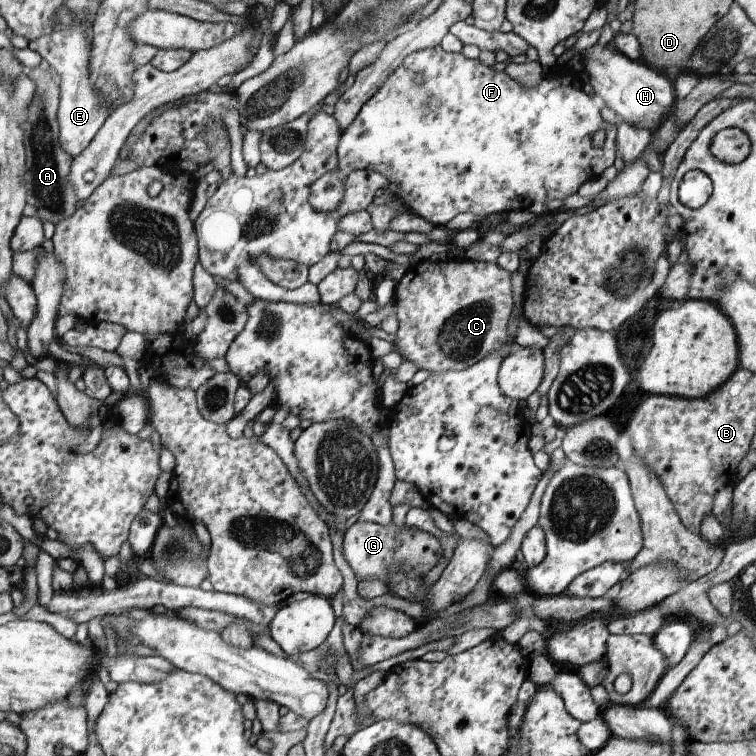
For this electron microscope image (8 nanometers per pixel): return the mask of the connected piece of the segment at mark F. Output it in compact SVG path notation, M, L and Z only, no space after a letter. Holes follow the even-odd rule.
M440 45L422 49L409 54L403 63L386 79L386 82L373 94L360 109L360 112L353 118L352 124L342 131L340 141L337 146L337 157L339 165L337 169L330 170L320 177L312 186L310 194L310 204L318 211L329 213L340 208L345 191L345 180L347 176L358 170L367 170L380 173L385 176L390 183L397 184L399 192L397 196L404 202L404 206L411 212L424 217L435 227L444 227L454 217L465 212L477 214L479 217L489 217L496 214L507 214L512 211L525 211L535 203L545 203L551 200L565 200L568 196L576 194L578 188L584 182L592 180L595 176L602 175L602 172L614 164L616 158L616 125L605 130L605 140L601 147L592 144L592 138L597 130L603 128L600 110L596 108L594 100L584 94L582 89L583 81L580 73L576 73L572 68L561 63L552 65L544 70L544 77L539 86L523 87L513 78L506 76L503 66L484 66L478 59L466 58L460 53L447 53ZM415 74L423 74L425 80L421 85L415 82Z

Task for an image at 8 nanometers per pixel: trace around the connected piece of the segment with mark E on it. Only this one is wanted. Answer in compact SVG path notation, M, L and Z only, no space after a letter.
M83 23L65 31L50 31L29 42L30 50L35 50L43 58L43 62L50 67L60 80L60 98L57 110L59 124L60 146L72 158L78 156L96 136L100 127L109 116L109 109L105 106L104 97L93 88L89 77L89 58L91 39Z

